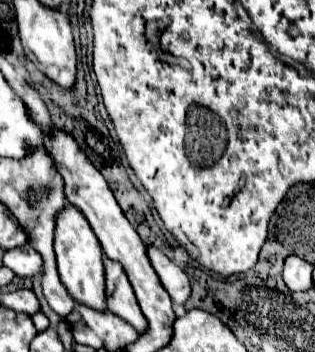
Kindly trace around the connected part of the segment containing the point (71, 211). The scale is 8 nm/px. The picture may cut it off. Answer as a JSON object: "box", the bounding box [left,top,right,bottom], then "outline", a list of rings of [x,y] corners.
{"box":[55,205,107,311],"outline":[[[67,205],[57,215],[55,227],[55,255],[57,255],[57,271],[61,283],[65,283],[67,293],[81,305],[87,305],[95,311],[107,311],[105,303],[105,267],[103,267],[103,251],[89,227],[87,219],[73,205]]]}

